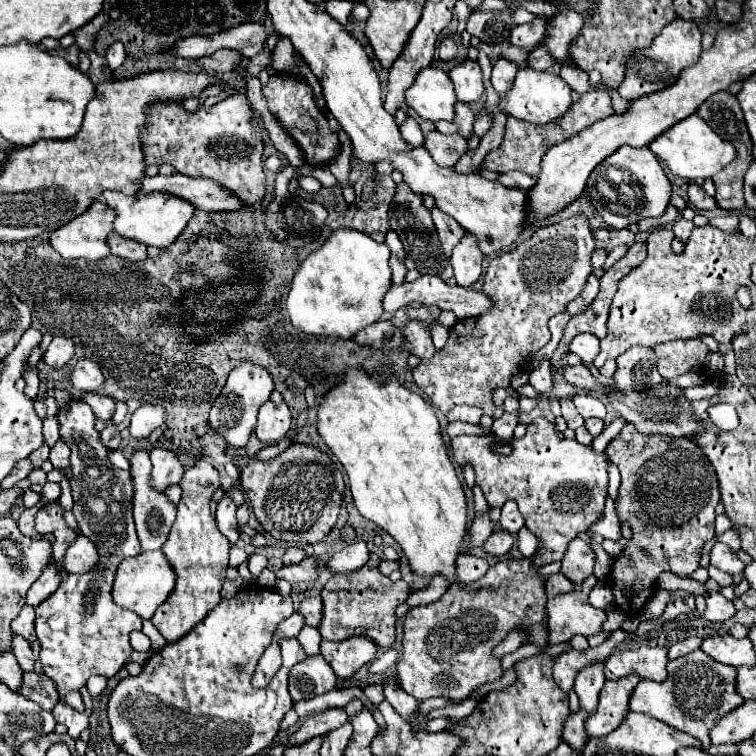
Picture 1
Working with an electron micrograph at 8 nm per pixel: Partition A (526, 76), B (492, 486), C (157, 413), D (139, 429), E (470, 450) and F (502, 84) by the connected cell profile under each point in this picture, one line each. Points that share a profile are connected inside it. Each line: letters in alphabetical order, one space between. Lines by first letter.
A
B E
C D
F

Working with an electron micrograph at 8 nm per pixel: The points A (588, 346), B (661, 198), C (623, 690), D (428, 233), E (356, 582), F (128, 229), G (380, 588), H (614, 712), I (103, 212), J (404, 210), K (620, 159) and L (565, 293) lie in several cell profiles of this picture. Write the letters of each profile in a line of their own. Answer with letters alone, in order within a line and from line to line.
A
B K
C H
D J
E G
F
I
L

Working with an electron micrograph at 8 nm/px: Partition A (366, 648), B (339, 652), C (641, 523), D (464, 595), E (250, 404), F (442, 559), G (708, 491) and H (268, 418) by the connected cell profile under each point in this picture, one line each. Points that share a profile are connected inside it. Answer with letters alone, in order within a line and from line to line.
A B
C G
D
E
F
H

